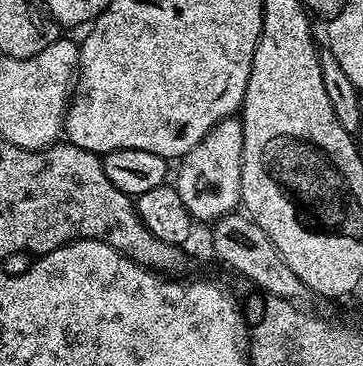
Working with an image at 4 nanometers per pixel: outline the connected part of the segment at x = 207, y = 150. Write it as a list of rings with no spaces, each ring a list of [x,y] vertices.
[[[237,117],[219,121],[219,125],[211,128],[207,137],[195,145],[195,149],[181,156],[175,167],[175,186],[179,197],[183,197],[183,205],[187,205],[194,220],[201,222],[202,219],[209,225],[238,210],[241,201],[242,161],[243,125]]]

